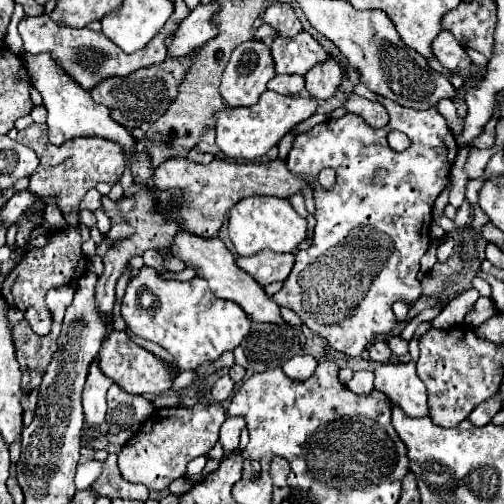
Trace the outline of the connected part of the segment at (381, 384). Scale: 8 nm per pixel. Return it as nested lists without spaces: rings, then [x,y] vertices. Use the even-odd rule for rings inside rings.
[[[388,361],[374,369],[374,389],[384,393],[394,405],[398,405],[408,417],[428,415],[426,387],[416,375],[414,361],[400,363]]]

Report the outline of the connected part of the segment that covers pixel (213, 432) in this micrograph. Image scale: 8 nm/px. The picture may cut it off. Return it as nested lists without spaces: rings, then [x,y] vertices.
[[[194,405],[194,407],[162,407],[140,425],[132,439],[118,453],[118,469],[130,483],[142,483],[150,491],[166,489],[174,479],[186,475],[190,459],[207,455],[218,441],[218,429],[222,421],[222,405]]]

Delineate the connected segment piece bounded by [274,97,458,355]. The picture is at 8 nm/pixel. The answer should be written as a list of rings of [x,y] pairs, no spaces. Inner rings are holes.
[[[378,97],[388,111],[390,121],[382,129],[372,129],[358,115],[344,115],[340,119],[326,119],[304,135],[294,139],[294,147],[286,157],[290,173],[298,173],[302,179],[314,181],[326,167],[336,171],[336,183],[330,189],[314,185],[316,201],[316,227],[312,247],[298,251],[294,267],[284,281],[284,287],[274,295],[280,307],[292,309],[308,329],[322,335],[330,347],[346,355],[360,355],[372,339],[386,335],[398,321],[392,313],[392,305],[398,299],[416,301],[422,295],[422,287],[416,279],[420,259],[430,247],[430,221],[432,207],[438,195],[448,187],[450,169],[458,153],[454,135],[450,133],[446,119],[432,107],[426,111],[406,109],[391,99]],[[390,131],[402,131],[410,137],[412,145],[404,153],[390,149],[386,135]]]

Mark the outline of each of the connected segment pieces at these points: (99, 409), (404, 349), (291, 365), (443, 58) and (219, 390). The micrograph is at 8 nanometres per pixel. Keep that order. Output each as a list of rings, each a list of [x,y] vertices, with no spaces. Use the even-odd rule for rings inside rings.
[[[94,361],[90,365],[90,373],[82,391],[82,407],[86,413],[86,423],[90,427],[98,427],[106,417],[106,391],[110,385],[112,381],[102,375],[98,363]]]
[[[394,335],[394,337],[388,337],[386,339],[386,343],[388,343],[388,347],[390,347],[390,351],[394,353],[394,355],[406,355],[408,353],[408,339],[402,339],[400,335]]]
[[[302,355],[302,357],[292,357],[292,359],[288,359],[288,361],[282,365],[282,369],[284,369],[284,373],[286,373],[290,379],[294,379],[294,381],[306,381],[306,379],[314,373],[316,365],[318,365],[318,363],[316,363],[314,357]]]
[[[442,31],[434,41],[432,41],[432,53],[434,57],[448,69],[448,71],[462,71],[466,67],[472,65],[470,57],[466,55],[464,47],[448,33],[448,31]]]
[[[222,375],[216,383],[214,383],[214,387],[212,387],[212,397],[214,397],[214,401],[226,401],[228,397],[230,397],[230,393],[232,393],[232,389],[234,389],[234,383],[232,383],[232,379],[228,377],[228,375]]]

